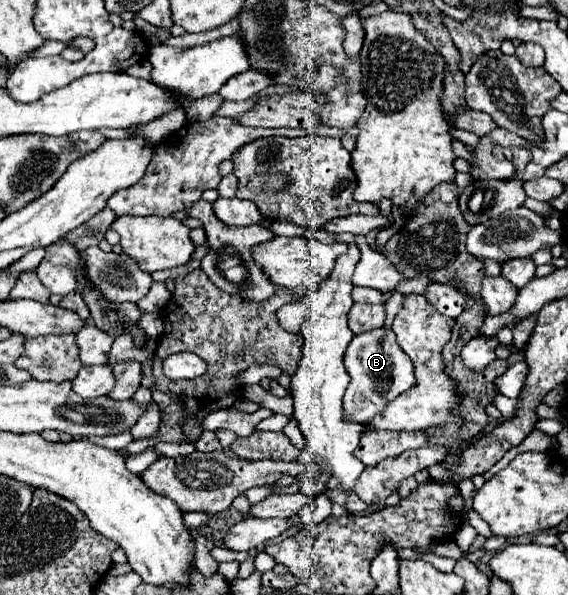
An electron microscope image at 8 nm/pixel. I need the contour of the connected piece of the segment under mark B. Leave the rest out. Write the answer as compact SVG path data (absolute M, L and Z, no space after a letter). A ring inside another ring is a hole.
M374 329L360 335L354 335L352 343L346 349L344 355L346 369L352 377L352 383L346 389L344 395L344 407L346 407L346 419L350 423L364 425L370 417L380 413L390 401L394 401L398 395L406 393L410 387L414 387L414 367L406 353L396 343L396 335L392 329Z

